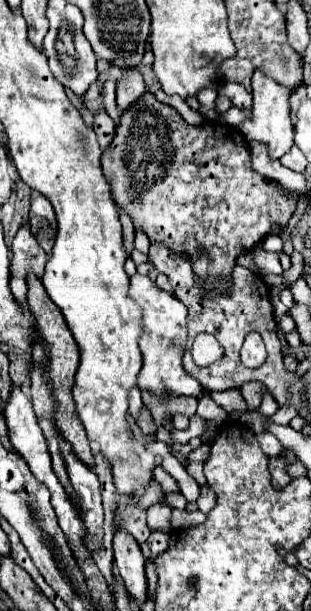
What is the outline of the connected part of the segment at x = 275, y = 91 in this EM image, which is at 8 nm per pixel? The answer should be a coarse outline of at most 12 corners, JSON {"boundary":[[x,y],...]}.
{"boundary":[[262,71],[252,77],[248,141],[280,159],[294,145],[288,91]]}

